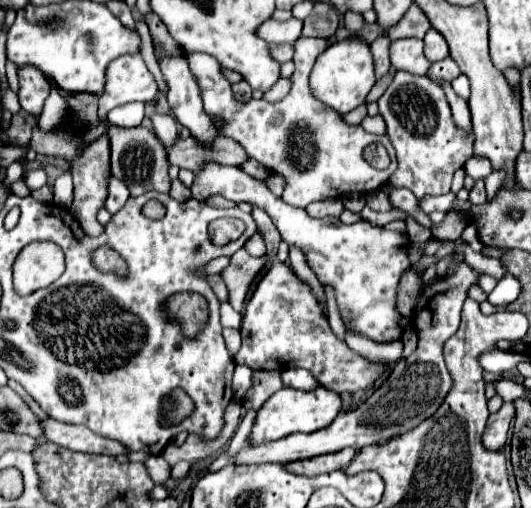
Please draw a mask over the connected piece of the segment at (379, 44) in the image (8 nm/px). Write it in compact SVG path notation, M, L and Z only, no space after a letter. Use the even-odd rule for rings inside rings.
M382 33L372 45L372 55L374 55L374 67L376 67L376 77L382 77L388 73L390 69L390 43L392 39L388 37L388 33Z

